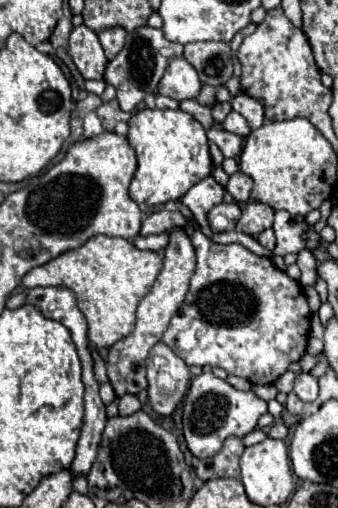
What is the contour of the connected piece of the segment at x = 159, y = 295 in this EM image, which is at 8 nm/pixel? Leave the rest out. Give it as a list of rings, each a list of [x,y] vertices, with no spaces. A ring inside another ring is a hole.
[[[174,228],[170,230],[170,244],[164,250],[164,266],[162,272],[158,274],[152,290],[144,296],[144,300],[138,304],[136,310],[136,328],[130,336],[118,340],[108,354],[106,360],[106,368],[108,368],[108,380],[116,392],[118,398],[122,398],[124,394],[138,394],[142,390],[148,388],[148,380],[146,380],[146,360],[150,354],[150,348],[162,340],[164,330],[170,324],[170,318],[178,312],[180,304],[184,302],[184,296],[188,292],[188,280],[194,274],[196,268],[196,256],[194,256],[194,248],[186,236],[186,232],[182,228]]]

